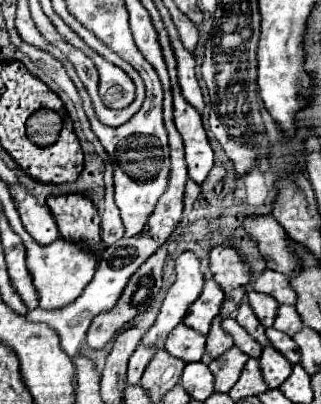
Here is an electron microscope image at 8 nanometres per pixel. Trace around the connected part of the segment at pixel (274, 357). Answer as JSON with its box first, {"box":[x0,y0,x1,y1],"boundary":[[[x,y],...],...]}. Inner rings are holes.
{"box":[259,346,293,388],"boundary":[[[273,346],[263,348],[263,354],[261,354],[259,362],[261,362],[263,378],[265,378],[269,388],[279,388],[279,384],[287,380],[287,376],[291,374],[291,368],[293,368],[285,360],[285,356],[281,356],[281,352],[277,352]]]}

